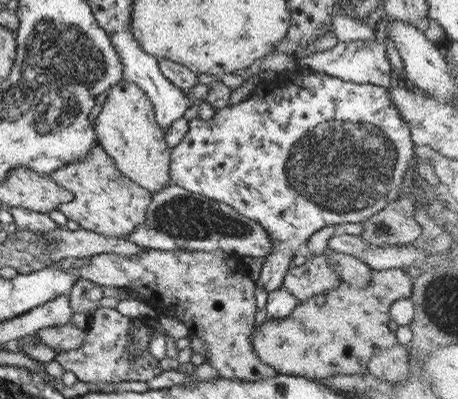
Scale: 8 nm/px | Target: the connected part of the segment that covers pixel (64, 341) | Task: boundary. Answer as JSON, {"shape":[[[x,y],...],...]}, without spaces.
{"shape":[[[71,321],[53,327],[44,327],[35,333],[38,340],[48,346],[55,353],[66,350],[78,350],[84,342],[85,330],[76,327]]]}

